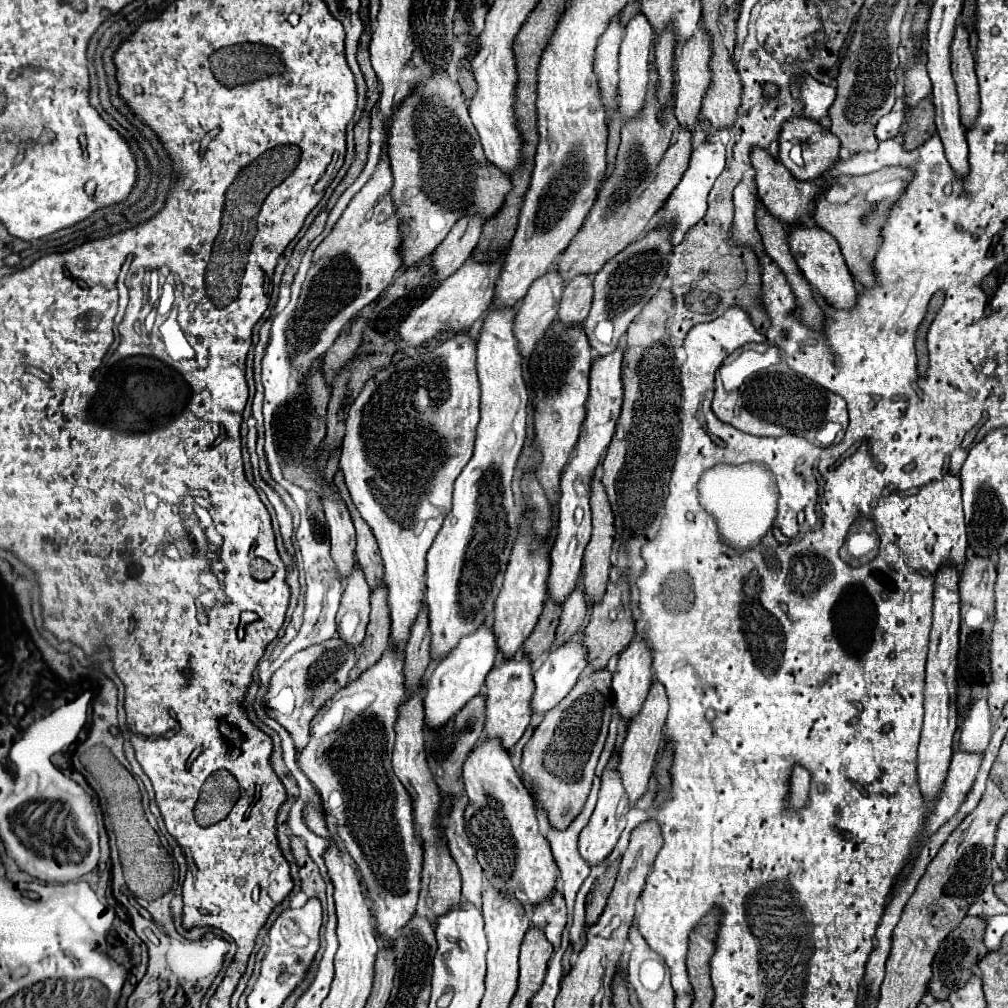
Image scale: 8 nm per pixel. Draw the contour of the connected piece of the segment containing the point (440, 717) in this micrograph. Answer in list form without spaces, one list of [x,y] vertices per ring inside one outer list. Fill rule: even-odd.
[[[479,626],[477,632],[461,638],[457,648],[437,664],[431,678],[425,682],[425,696],[423,696],[423,708],[425,708],[425,724],[431,730],[443,728],[449,718],[453,718],[473,696],[481,694],[481,688],[485,684],[485,676],[493,668],[497,658],[497,642],[495,634],[489,626]]]

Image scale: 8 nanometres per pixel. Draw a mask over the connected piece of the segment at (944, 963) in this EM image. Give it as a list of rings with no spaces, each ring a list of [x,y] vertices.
[[[965,916],[963,922],[959,924],[959,928],[955,928],[941,942],[939,952],[935,954],[935,960],[933,960],[933,978],[929,982],[929,992],[937,1000],[945,1000],[951,992],[955,992],[961,986],[965,986],[965,982],[971,978],[973,964],[977,964],[987,954],[987,948],[983,944],[983,930],[985,930],[985,922],[981,918]]]

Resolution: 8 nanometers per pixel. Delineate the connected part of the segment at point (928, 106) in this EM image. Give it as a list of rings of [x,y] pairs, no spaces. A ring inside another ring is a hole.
[[[929,98],[921,100],[905,120],[905,130],[903,130],[903,148],[905,150],[915,150],[925,140],[929,140],[937,130],[935,130],[935,108]]]

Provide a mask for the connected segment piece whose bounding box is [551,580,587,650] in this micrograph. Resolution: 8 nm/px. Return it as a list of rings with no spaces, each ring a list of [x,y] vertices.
[[[579,580],[575,592],[563,604],[563,612],[559,618],[559,626],[557,626],[557,634],[555,634],[555,642],[553,642],[551,650],[569,642],[575,634],[581,632],[581,624],[583,624],[585,614],[587,614],[587,602],[585,602],[583,584]]]

